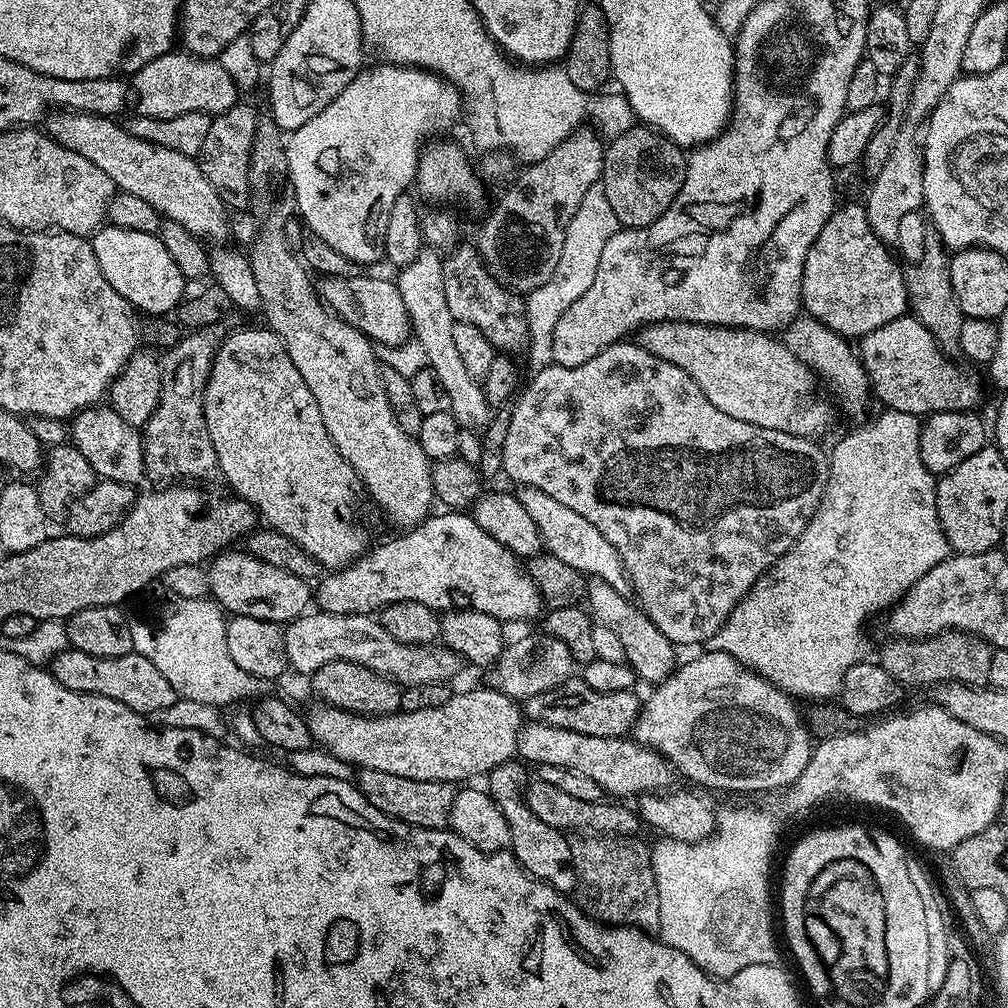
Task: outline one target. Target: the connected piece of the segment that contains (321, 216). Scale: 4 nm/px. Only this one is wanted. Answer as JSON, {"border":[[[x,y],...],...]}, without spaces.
{"border":[[[391,62],[381,65],[381,68],[368,66],[361,70],[328,106],[305,125],[292,130],[286,140],[299,219],[311,235],[361,266],[384,260],[386,222],[390,222],[394,202],[409,191],[408,187],[413,187],[422,141],[428,138],[423,136],[431,132],[447,133],[444,131],[462,116],[460,92],[443,76]]]}

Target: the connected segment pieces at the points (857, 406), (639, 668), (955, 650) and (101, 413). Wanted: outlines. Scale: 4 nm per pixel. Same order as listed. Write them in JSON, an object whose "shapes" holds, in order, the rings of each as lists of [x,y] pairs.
{"shapes":[[[[800,314],[797,315],[796,319],[793,320],[787,328],[783,329],[782,343],[785,347],[789,348],[805,366],[812,369],[823,383],[824,380],[828,383],[829,390],[840,399],[841,406],[844,407],[850,415],[860,416],[867,410],[868,399],[871,401],[874,396],[872,385],[868,383],[868,375],[864,369],[864,364],[860,360],[857,349],[853,347],[853,345],[851,348],[851,346],[848,345],[851,343],[849,343],[845,337],[840,336],[834,330],[830,330],[825,324],[814,319],[813,316]]],[[[589,579],[586,584],[586,608],[597,625],[606,627],[619,637],[625,661],[641,681],[649,680],[650,685],[656,686],[672,675],[678,664],[677,649],[625,593],[614,590],[601,580]]],[[[940,632],[937,636],[927,636],[924,640],[889,639],[889,644],[881,650],[878,662],[905,689],[921,688],[927,690],[933,684],[958,682],[973,686],[984,686],[990,674],[990,658],[993,647],[981,636],[973,636],[970,632]]],[[[93,406],[77,412],[70,420],[70,440],[78,450],[82,450],[82,455],[86,462],[90,462],[97,477],[133,486],[145,483],[141,429],[130,426],[130,422],[125,422],[123,418],[118,418],[111,406]]]]}

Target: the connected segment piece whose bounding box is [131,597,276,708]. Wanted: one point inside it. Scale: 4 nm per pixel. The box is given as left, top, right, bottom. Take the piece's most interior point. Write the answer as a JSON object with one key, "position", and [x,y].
{"position":[185,638]}

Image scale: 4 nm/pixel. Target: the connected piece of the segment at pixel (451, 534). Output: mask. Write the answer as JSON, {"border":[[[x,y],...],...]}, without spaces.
{"border":[[[444,510],[441,513],[441,516],[429,515],[427,520],[423,520],[415,528],[405,531],[401,540],[388,540],[376,549],[373,547],[355,564],[329,571],[315,585],[315,607],[321,612],[329,612],[335,616],[367,616],[387,608],[389,604],[418,602],[433,610],[473,608],[490,614],[501,622],[532,620],[536,615],[539,617],[542,597],[536,589],[536,584],[529,579],[527,571],[522,569],[521,561],[501,544],[494,542],[494,538],[490,538],[490,534],[486,534],[472,520],[471,515],[460,510]]]}

